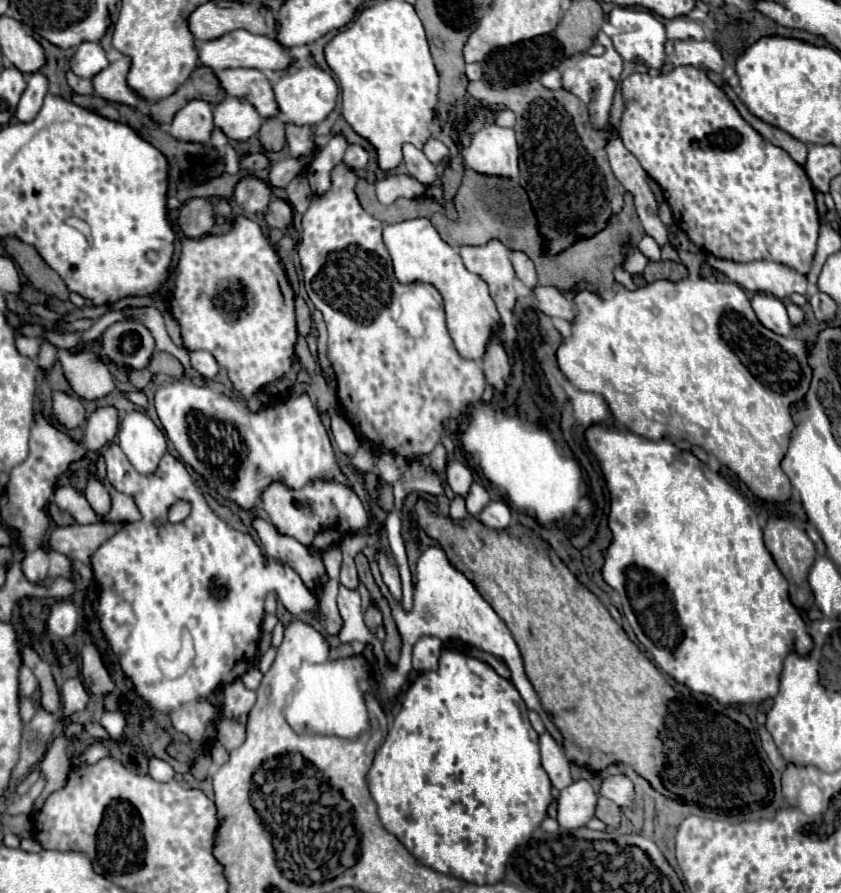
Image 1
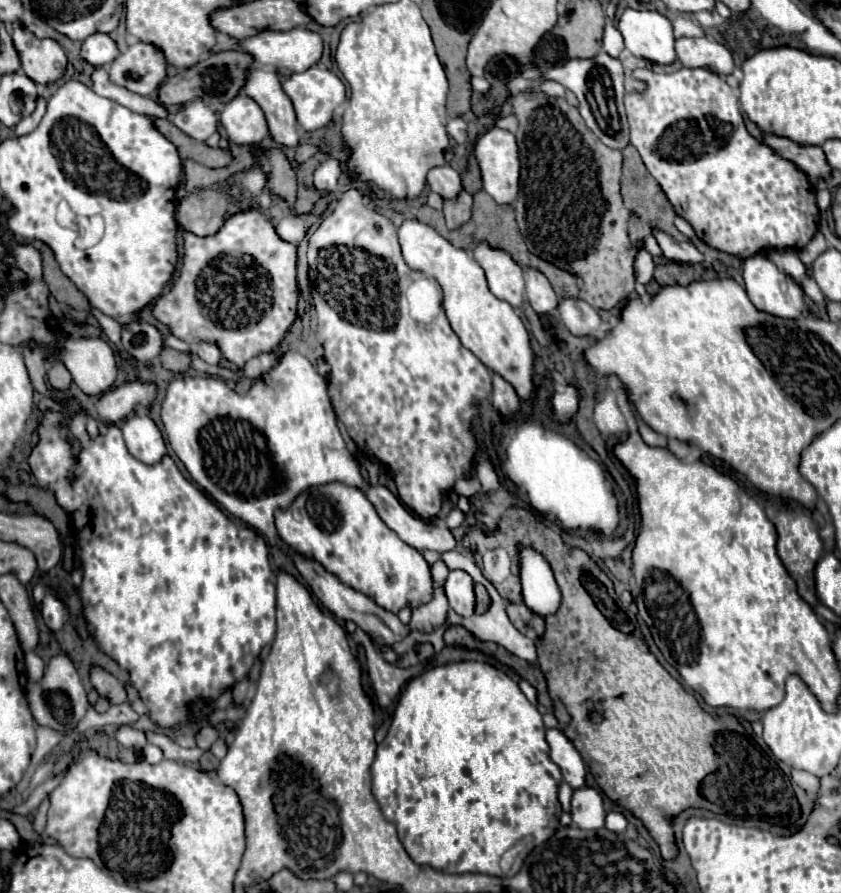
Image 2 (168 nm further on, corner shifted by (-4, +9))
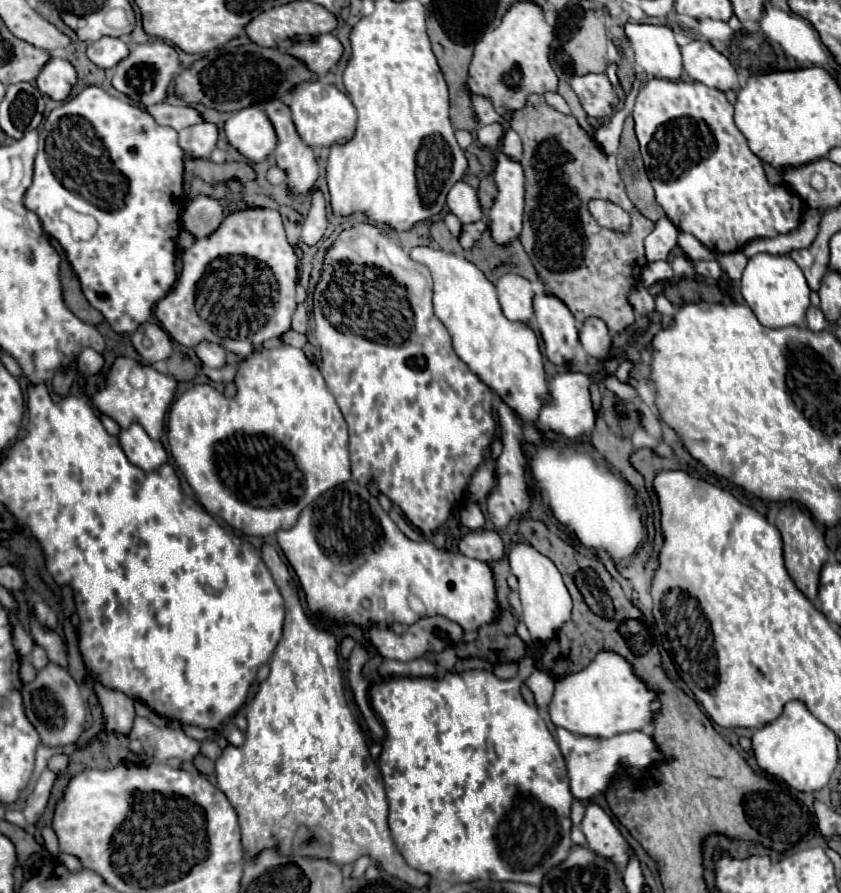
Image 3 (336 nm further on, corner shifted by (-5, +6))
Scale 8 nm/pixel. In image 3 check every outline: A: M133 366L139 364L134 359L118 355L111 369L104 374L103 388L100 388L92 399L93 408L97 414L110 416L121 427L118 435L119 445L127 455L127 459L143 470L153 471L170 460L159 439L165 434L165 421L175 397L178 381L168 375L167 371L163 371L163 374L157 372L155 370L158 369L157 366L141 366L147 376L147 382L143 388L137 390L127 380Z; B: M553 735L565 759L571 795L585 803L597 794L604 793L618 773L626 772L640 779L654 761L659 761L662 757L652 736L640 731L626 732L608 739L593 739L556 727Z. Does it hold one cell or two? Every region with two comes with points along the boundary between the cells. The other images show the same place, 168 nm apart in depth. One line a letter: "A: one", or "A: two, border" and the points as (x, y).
A: two, border (121, 429), (137, 421), (152, 438), (158, 439)
B: one

